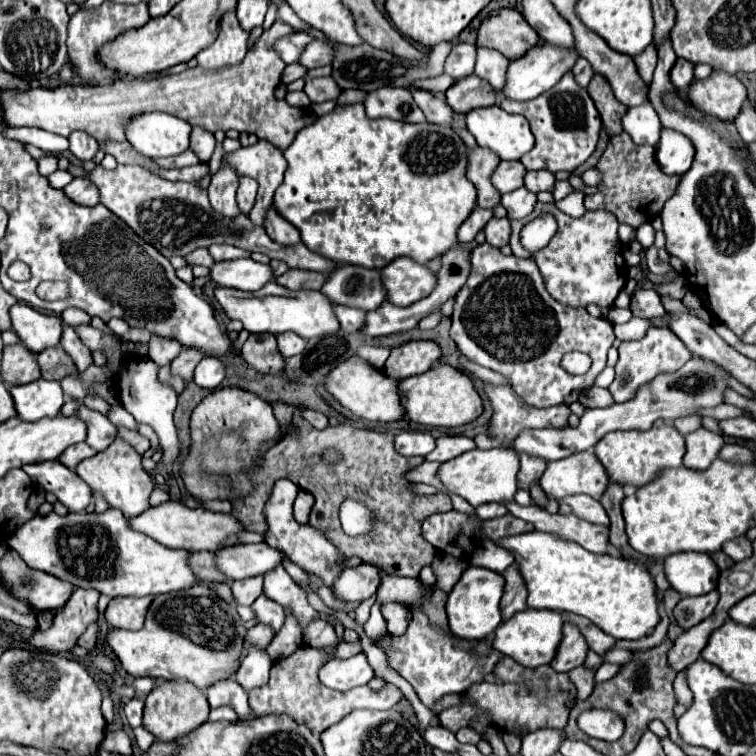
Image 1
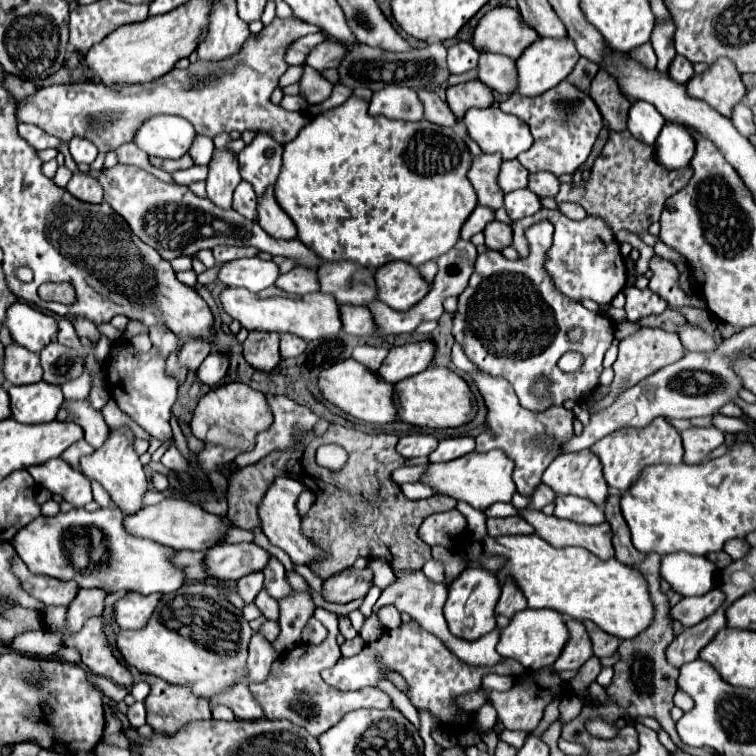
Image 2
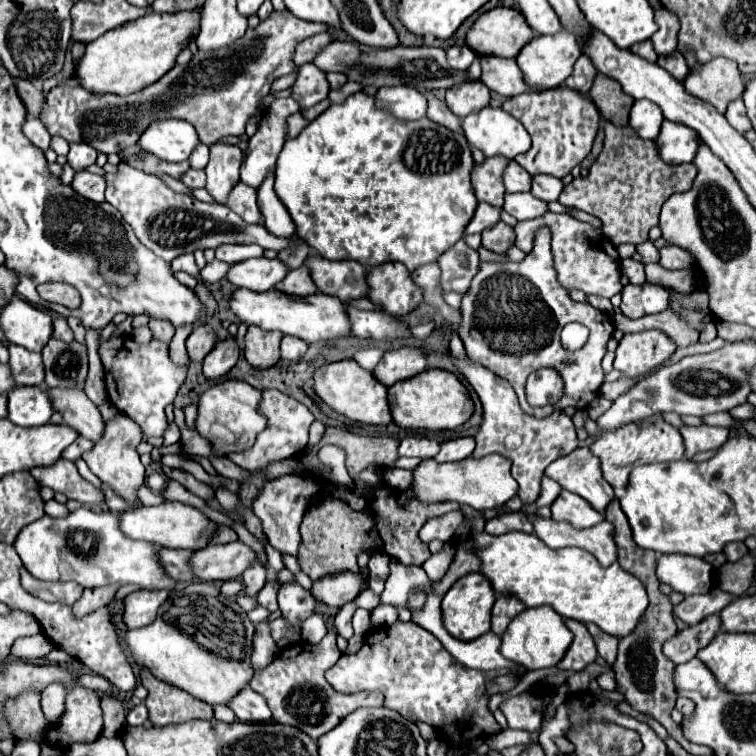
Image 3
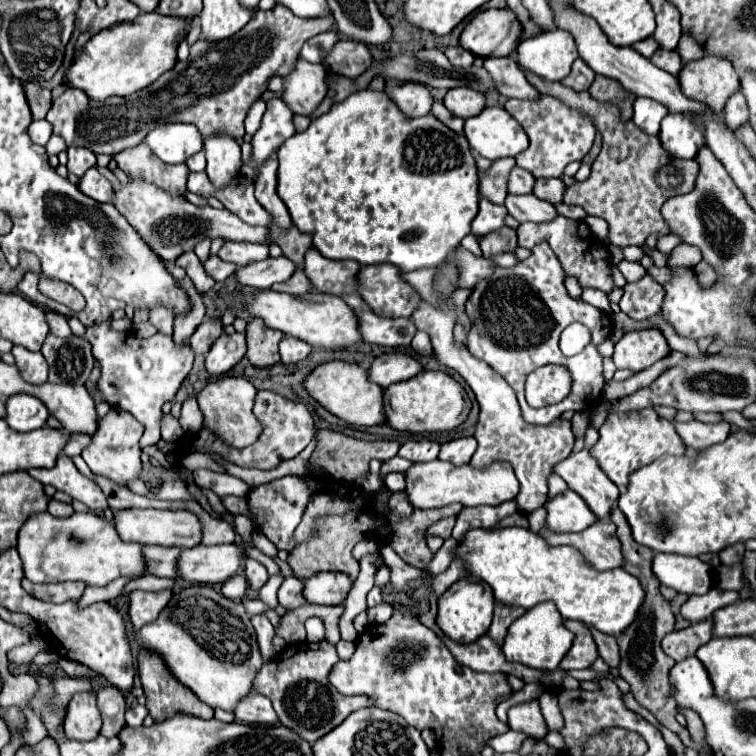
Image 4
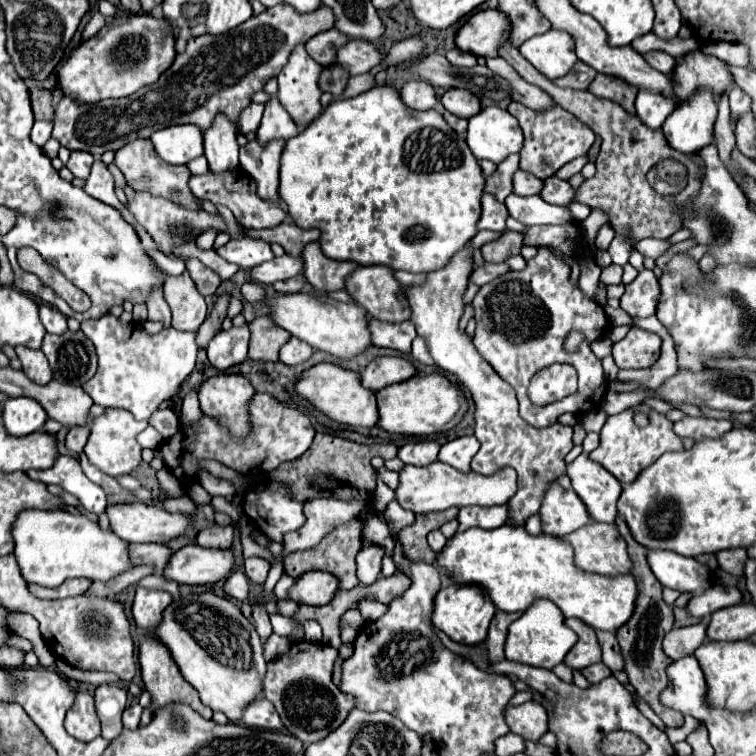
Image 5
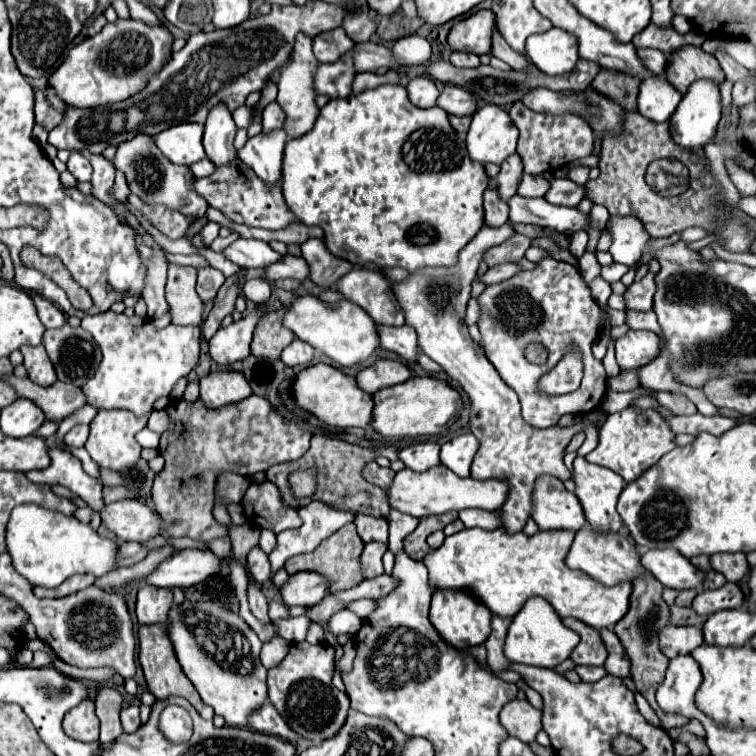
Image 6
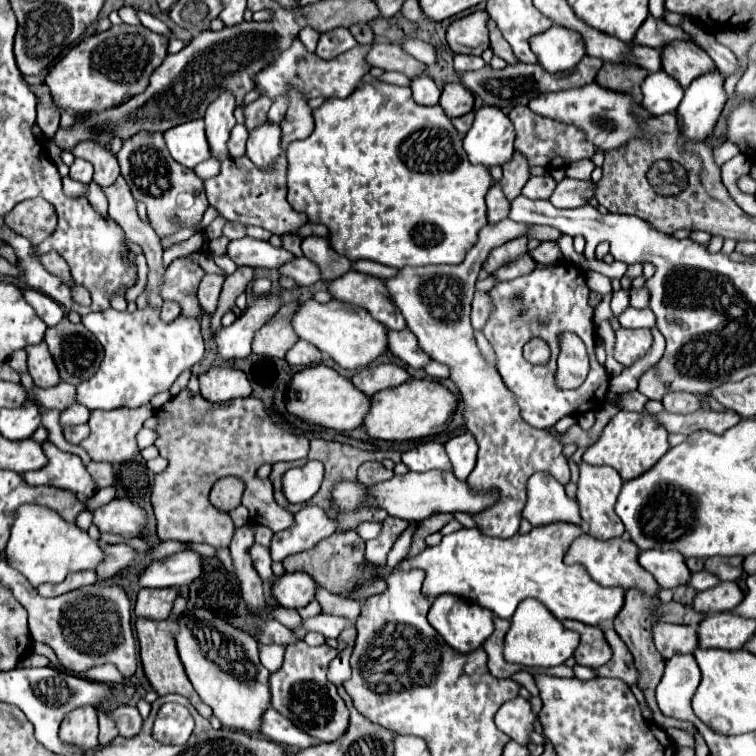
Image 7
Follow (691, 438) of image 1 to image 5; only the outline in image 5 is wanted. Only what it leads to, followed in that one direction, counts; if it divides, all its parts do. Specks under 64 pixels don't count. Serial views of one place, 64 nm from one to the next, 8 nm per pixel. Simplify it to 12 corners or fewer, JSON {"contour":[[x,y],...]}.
{"contour":[[690,418],[674,422],[674,432],[696,442],[720,438],[732,420]]}

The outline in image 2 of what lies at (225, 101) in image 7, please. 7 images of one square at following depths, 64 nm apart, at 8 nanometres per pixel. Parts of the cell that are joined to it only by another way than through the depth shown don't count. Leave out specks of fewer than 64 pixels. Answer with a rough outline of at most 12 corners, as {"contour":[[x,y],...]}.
{"contour":[[214,150],[208,164],[208,198],[232,208],[240,182],[236,152]]}

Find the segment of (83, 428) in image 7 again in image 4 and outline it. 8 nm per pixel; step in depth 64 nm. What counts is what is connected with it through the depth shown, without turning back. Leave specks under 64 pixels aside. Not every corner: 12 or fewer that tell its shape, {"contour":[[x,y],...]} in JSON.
{"contour":[[70,434],[64,454],[78,456],[90,444],[88,434]]}

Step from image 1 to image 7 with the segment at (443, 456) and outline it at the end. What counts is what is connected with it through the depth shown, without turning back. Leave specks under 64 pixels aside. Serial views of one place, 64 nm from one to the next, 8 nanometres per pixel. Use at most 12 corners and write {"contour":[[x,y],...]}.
{"contour":[[470,432],[450,438],[446,452],[458,480],[476,464],[478,444]]}

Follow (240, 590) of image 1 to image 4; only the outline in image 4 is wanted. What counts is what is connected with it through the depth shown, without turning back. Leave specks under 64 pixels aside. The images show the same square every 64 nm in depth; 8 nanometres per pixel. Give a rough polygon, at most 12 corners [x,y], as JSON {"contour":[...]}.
{"contour":[[246,558],[246,580],[260,590],[268,580],[264,564]]}

